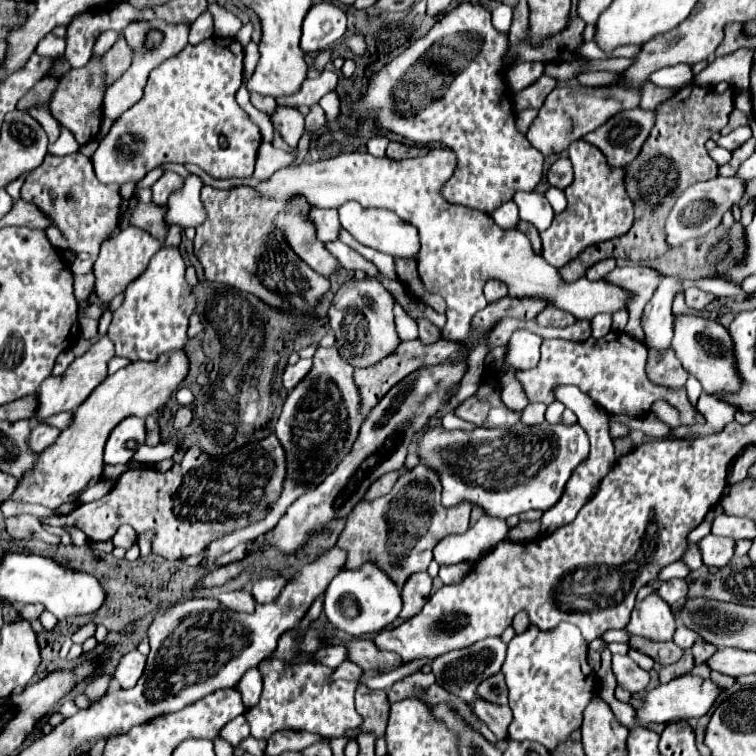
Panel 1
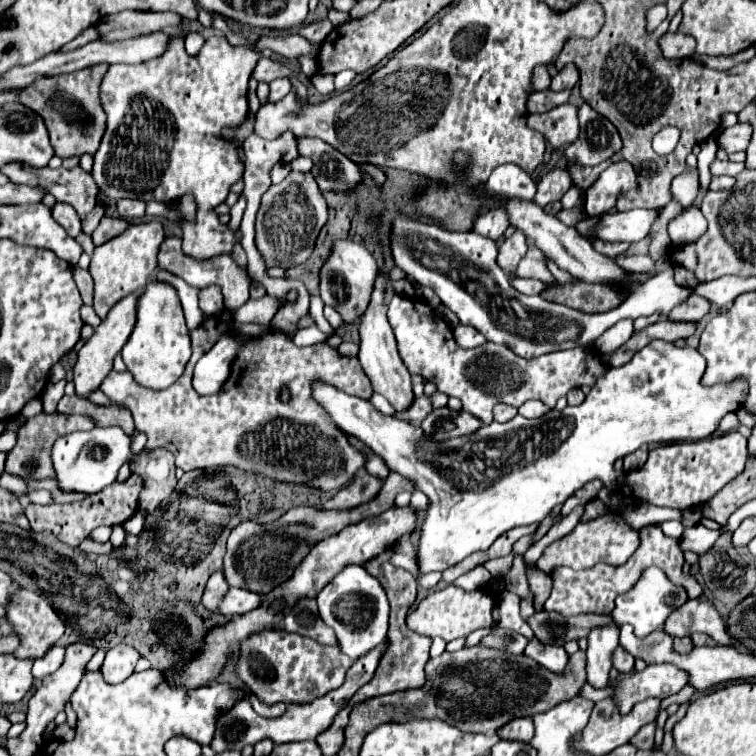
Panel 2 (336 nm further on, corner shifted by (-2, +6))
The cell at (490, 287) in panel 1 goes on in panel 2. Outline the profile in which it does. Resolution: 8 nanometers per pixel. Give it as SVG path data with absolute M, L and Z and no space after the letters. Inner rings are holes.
M516 231L512 237L508 237L506 241L500 243L500 253L498 253L498 265L502 269L506 269L506 273L516 279L516 267L522 261L522 257L526 255L528 245L526 245L526 237L524 233Z

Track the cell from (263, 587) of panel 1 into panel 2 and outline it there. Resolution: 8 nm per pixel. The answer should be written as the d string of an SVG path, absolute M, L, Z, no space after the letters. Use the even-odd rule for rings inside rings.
M232 587L226 597L220 603L220 613L224 613L226 617L232 617L236 613L246 613L250 609L254 609L260 603L258 593L252 593L248 589L240 589L240 587Z

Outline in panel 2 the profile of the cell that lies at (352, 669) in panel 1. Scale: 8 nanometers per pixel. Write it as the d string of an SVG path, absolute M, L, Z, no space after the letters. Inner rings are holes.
M284 629L262 631L246 639L240 647L238 675L246 689L258 695L264 703L306 703L312 697L324 695L338 689L344 681L344 673L354 661L346 657L340 647L326 647L302 637L298 633L288 633Z

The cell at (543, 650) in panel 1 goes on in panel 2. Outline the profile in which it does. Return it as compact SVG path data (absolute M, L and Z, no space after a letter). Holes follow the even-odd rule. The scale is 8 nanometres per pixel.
M536 637L530 639L530 643L524 649L524 655L528 655L530 659L534 659L538 665L546 667L552 673L562 673L570 663L570 655L566 653L564 647L546 645L546 643L538 641Z

